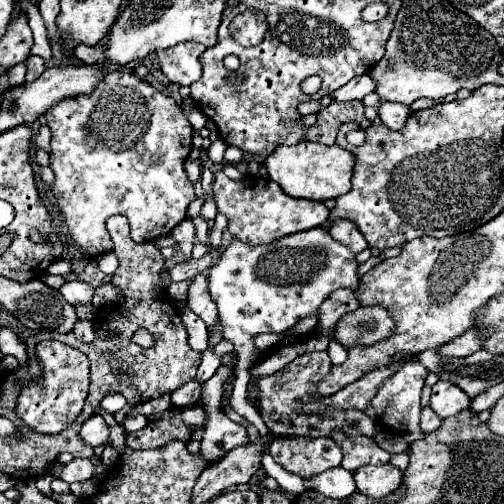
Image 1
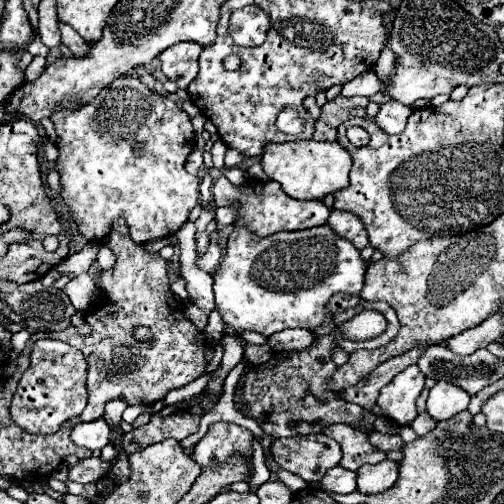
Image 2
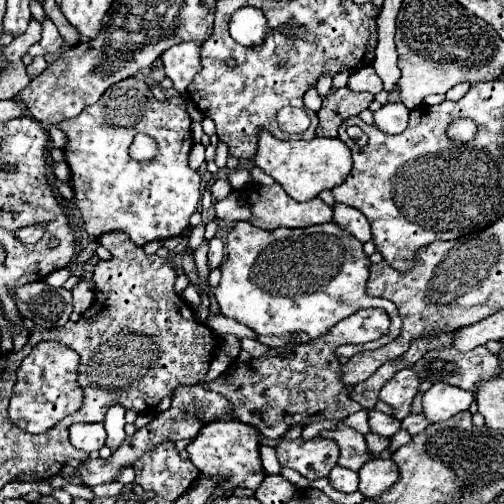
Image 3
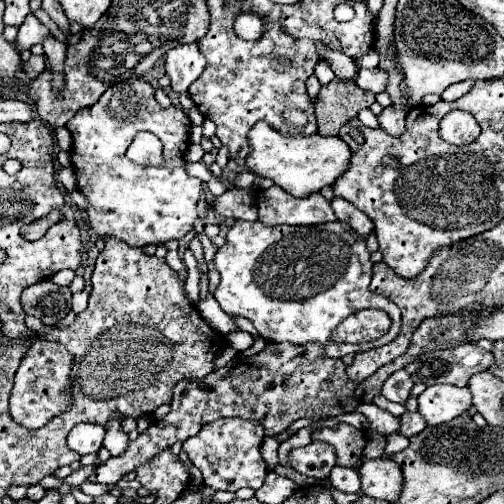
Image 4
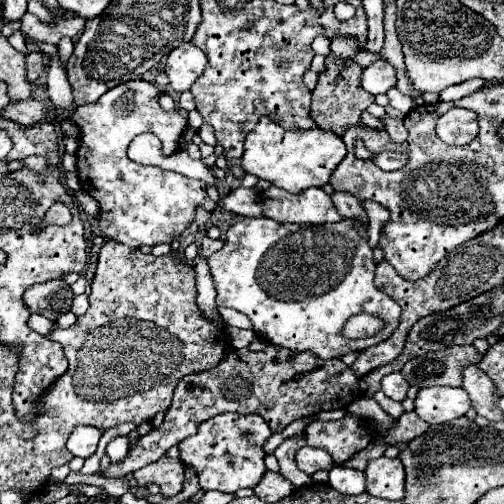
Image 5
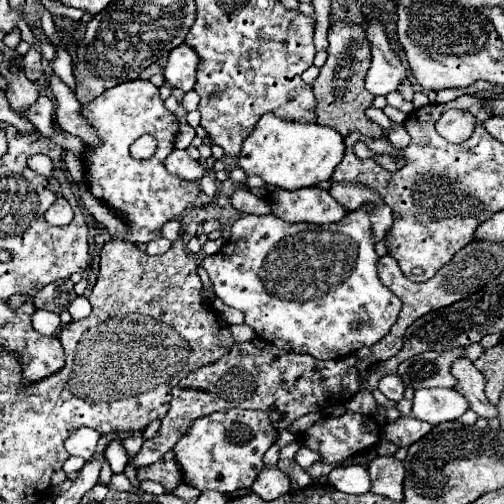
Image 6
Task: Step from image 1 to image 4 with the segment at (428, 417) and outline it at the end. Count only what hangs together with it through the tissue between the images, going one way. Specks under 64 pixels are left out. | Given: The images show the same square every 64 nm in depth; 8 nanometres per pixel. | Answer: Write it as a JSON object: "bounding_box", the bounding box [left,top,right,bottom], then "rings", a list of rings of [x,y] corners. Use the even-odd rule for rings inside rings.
{"bounding_box":[400,412,426,436],"rings":[[[404,412],[402,414],[402,428],[400,428],[400,434],[402,436],[414,436],[418,432],[422,432],[426,428],[426,420],[418,414],[418,412]]]}

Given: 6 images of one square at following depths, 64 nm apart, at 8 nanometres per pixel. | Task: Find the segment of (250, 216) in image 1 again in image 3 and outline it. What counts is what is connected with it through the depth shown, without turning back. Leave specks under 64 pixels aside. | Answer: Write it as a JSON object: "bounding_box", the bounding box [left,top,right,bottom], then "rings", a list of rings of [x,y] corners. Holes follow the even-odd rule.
{"bounding_box":[210,180,332,230],"rings":[[[216,180],[216,182],[212,182],[210,192],[216,200],[224,200],[232,192],[232,186],[228,186],[228,180]],[[272,184],[272,186],[248,186],[246,190],[248,196],[248,204],[250,204],[250,224],[254,224],[256,228],[262,230],[276,230],[276,228],[306,228],[306,226],[314,226],[314,224],[324,224],[324,222],[332,222],[332,208],[328,204],[324,204],[320,198],[308,200],[308,202],[296,202],[292,200],[284,188],[280,184]]]}

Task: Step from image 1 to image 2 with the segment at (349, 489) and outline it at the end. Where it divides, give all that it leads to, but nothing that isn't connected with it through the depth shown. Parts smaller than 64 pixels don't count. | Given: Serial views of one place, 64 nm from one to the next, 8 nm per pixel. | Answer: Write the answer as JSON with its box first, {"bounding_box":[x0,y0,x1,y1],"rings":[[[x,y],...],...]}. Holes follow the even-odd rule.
{"bounding_box":[318,466,356,494],"rings":[[[336,466],[332,470],[328,470],[322,480],[318,482],[318,486],[324,492],[334,492],[334,494],[350,494],[356,490],[356,472],[346,470],[342,466]]]}

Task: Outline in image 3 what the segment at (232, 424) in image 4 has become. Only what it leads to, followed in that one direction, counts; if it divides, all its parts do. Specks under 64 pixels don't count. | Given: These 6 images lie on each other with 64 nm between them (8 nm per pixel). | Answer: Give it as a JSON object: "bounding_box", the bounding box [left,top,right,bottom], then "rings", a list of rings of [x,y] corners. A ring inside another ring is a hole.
{"bounding_box":[188,420,264,490],"rings":[[[230,420],[230,422],[210,422],[202,428],[202,432],[188,444],[188,454],[192,464],[204,474],[204,476],[222,476],[224,490],[234,490],[238,486],[256,490],[264,478],[262,474],[262,462],[258,454],[258,430],[250,424]]]}

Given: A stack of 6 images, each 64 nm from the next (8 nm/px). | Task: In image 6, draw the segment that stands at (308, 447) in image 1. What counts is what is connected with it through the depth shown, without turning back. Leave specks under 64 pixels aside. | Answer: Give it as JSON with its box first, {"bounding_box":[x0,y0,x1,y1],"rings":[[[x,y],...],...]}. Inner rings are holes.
{"bounding_box":[296,448,322,468],"rings":[[[300,448],[298,452],[296,452],[296,462],[302,466],[302,468],[310,468],[312,464],[316,464],[316,462],[320,462],[322,460],[322,456],[318,454],[318,452],[314,452],[314,450],[310,450],[310,448]]]}

